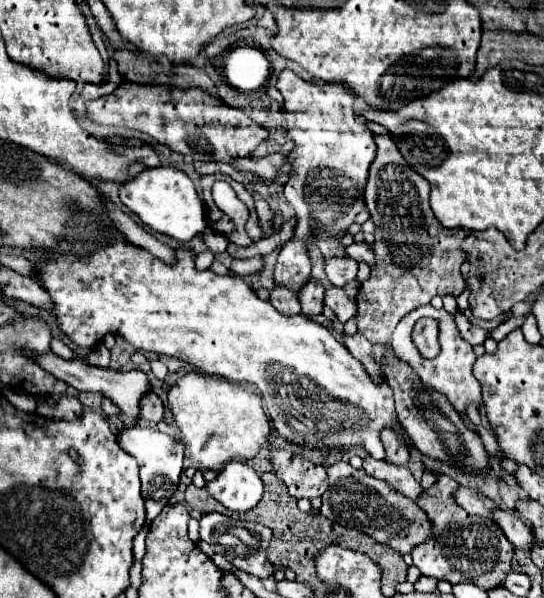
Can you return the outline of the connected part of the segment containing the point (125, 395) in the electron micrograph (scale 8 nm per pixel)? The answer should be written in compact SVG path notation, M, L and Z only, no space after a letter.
M29 352L29 358L33 362L37 362L43 370L47 370L49 374L53 374L57 380L63 380L67 386L79 390L79 392L101 392L103 396L111 398L111 402L127 416L133 416L133 418L139 418L139 398L141 394L149 392L149 380L147 380L147 374L139 372L139 370L131 370L131 372L115 372L115 370L103 370L103 368L95 368L91 366L85 358L71 358L71 360L65 360L53 352L45 352L45 354L35 354L35 352Z

